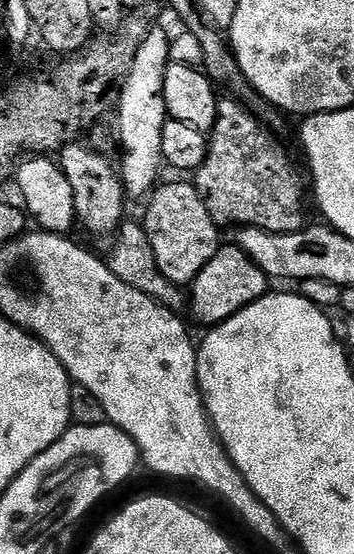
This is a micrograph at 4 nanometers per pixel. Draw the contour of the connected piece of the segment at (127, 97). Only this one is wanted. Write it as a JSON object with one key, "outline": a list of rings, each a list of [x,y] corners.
{"outline":[[[156,27],[151,30],[141,47],[137,47],[137,55],[133,59],[133,67],[127,73],[127,80],[123,83],[123,89],[119,92],[117,102],[117,114],[119,113],[119,141],[123,144],[123,169],[121,165],[121,180],[128,198],[143,197],[156,188],[159,177],[159,165],[163,161],[163,148],[161,147],[161,135],[163,128],[168,121],[167,108],[165,107],[165,71],[167,66],[172,64],[171,60],[171,42],[169,33],[166,33],[162,27]]]}

